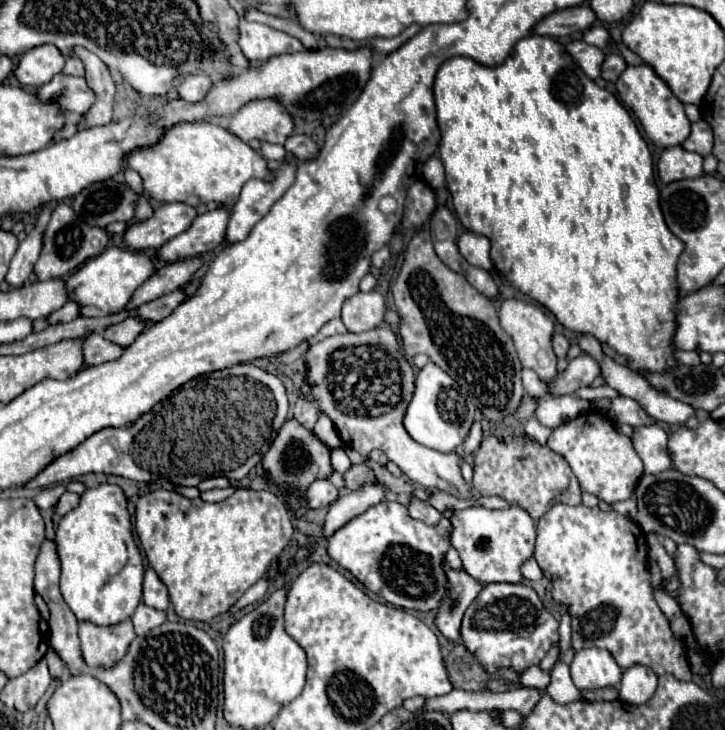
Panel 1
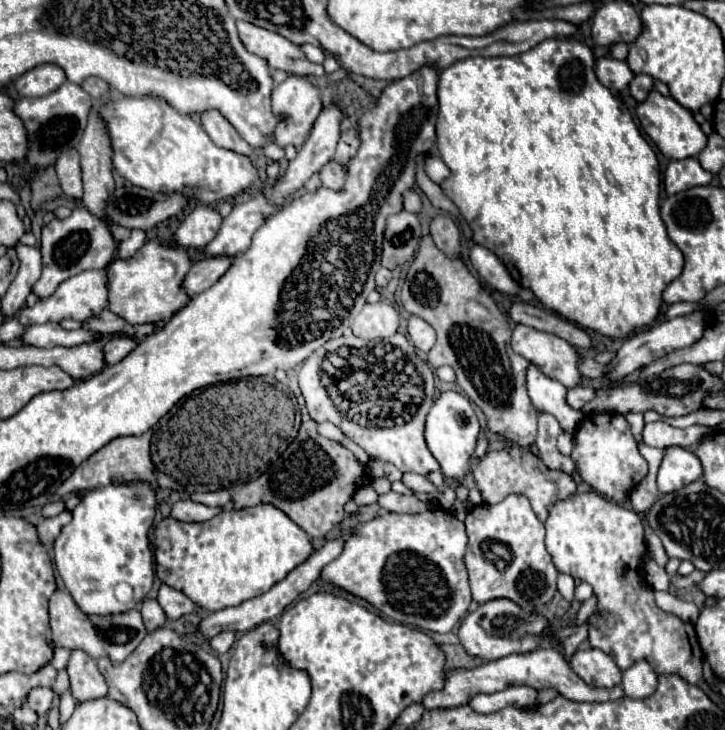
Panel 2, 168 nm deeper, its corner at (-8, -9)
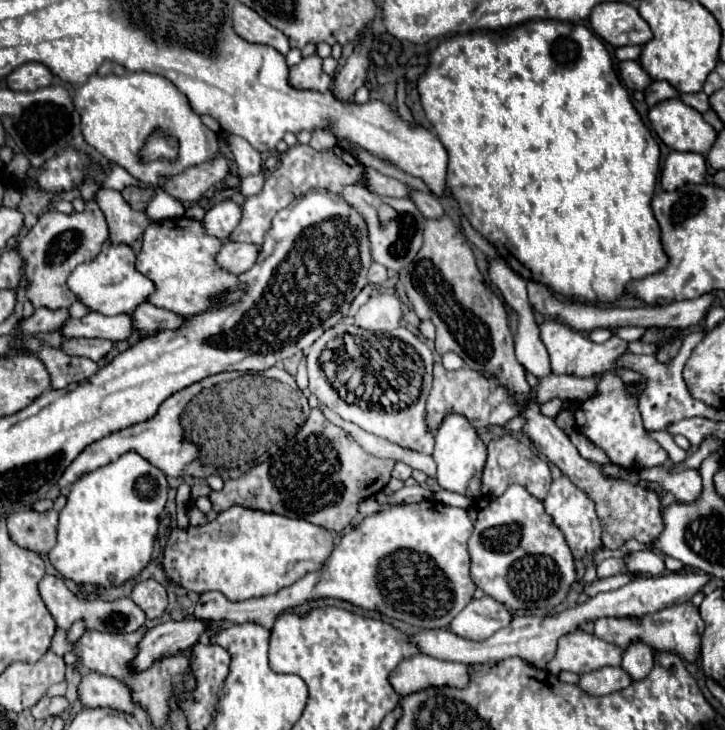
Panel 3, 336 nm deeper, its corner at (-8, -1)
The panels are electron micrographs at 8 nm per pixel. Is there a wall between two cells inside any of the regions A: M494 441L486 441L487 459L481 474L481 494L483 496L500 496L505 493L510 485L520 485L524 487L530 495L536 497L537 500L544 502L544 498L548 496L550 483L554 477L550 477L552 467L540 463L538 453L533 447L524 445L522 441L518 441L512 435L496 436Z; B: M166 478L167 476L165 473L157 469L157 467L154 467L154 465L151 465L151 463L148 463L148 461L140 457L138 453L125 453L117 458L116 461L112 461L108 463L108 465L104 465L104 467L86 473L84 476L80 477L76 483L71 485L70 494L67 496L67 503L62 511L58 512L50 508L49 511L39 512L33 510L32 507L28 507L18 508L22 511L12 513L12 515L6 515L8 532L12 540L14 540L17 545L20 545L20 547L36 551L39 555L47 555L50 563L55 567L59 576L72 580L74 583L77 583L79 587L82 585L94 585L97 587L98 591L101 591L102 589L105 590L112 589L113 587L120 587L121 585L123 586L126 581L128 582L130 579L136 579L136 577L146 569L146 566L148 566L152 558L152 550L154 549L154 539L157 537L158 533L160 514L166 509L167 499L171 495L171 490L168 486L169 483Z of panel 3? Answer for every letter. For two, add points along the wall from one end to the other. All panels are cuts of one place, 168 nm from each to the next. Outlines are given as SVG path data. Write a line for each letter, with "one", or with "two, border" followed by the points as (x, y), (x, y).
A: one
B: two, border (59, 512), (56, 525), (56, 539), (47, 554)

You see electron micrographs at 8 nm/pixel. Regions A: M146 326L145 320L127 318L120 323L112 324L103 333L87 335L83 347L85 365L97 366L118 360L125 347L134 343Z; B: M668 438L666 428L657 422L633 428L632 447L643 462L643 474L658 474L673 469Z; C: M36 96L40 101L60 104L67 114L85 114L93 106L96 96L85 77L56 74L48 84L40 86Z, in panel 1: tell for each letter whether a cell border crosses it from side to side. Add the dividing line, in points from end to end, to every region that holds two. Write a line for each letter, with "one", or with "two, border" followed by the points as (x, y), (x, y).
A: two, border (103, 333), (102, 335), (106, 339), (124, 347)
B: one
C: one

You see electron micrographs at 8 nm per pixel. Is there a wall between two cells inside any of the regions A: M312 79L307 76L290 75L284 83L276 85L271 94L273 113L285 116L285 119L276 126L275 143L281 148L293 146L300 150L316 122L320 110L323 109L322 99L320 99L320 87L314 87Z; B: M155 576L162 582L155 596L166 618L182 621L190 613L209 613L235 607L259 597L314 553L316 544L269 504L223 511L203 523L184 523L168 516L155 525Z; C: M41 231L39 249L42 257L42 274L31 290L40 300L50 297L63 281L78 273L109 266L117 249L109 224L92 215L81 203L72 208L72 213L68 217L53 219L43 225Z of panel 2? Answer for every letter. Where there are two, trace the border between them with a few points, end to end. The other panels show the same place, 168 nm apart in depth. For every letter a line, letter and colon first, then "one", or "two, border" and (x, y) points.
A: one
B: two, border (162, 584), (168, 584), (183, 592), (202, 612)
C: one

